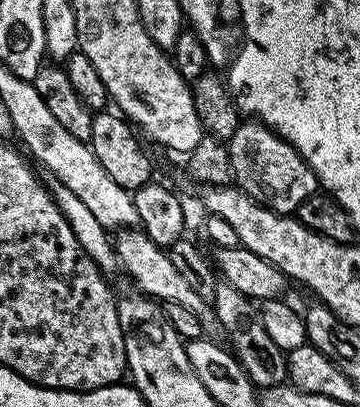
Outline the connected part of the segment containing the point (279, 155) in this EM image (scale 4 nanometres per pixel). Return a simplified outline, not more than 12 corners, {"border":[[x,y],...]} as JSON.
{"border":[[244,120],[231,176],[252,201],[294,214],[320,188],[274,129]]}

